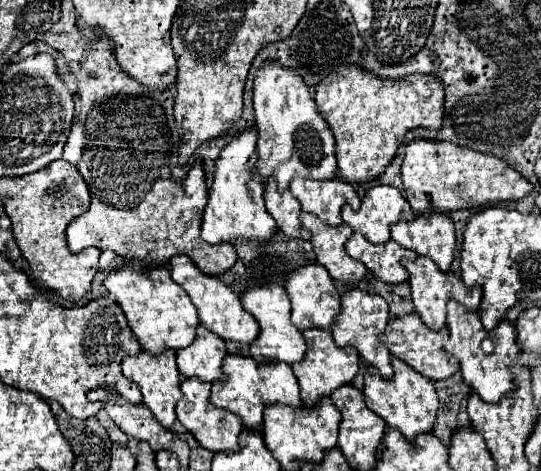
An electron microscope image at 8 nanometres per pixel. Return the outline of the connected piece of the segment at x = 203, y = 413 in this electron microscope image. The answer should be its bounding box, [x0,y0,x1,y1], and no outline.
[176,379,242,453]

